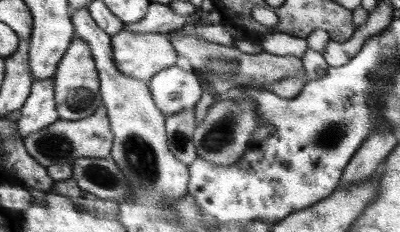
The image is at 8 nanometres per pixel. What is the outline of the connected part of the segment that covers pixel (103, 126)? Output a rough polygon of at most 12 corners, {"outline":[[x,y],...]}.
{"outline":[[103,105],[29,134],[25,149],[46,168],[107,158],[114,134]]}

